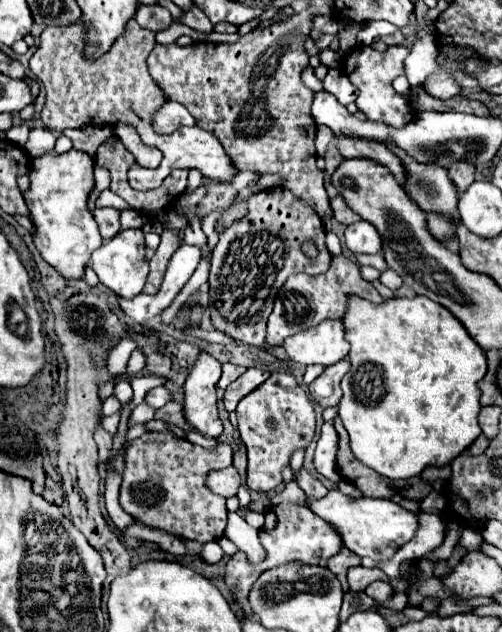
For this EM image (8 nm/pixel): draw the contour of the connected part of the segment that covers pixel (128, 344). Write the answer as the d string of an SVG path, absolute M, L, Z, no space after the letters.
M123 338L120 343L108 353L108 359L106 359L108 375L128 377L128 373L126 373L126 363L128 363L130 353L132 353L136 347L136 343L131 338Z

